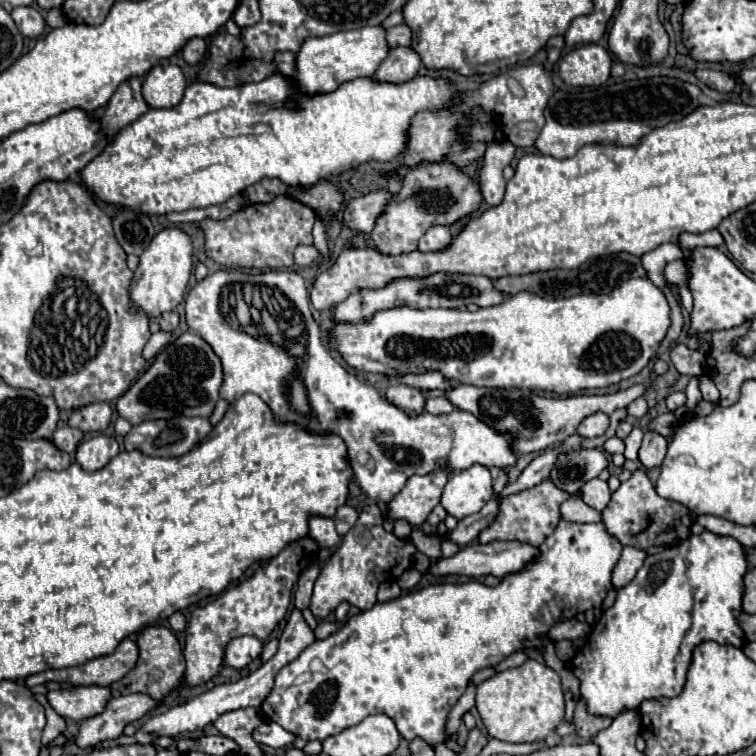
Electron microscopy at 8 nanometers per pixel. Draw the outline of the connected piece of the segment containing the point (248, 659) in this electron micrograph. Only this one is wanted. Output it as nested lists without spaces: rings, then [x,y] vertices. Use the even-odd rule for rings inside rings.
[[[250,635],[236,637],[232,643],[228,643],[224,651],[224,665],[242,669],[262,655],[262,647],[264,643],[256,637],[250,637]]]

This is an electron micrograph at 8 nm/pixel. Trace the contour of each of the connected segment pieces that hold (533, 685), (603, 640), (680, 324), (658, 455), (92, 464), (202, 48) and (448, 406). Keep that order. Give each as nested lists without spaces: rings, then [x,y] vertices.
[[[528,659],[516,669],[506,669],[486,679],[476,689],[476,709],[488,729],[490,737],[508,743],[530,743],[544,739],[548,747],[558,745],[556,725],[564,717],[564,693],[560,675],[544,663]]]
[[[710,531],[690,535],[684,543],[650,555],[636,577],[626,587],[618,589],[614,605],[602,613],[586,645],[570,661],[570,669],[580,681],[580,695],[588,713],[614,719],[624,711],[636,711],[644,701],[678,697],[686,683],[696,645],[716,641],[720,645],[742,647],[744,633],[740,631],[736,617],[742,611],[744,573],[746,559],[742,545],[736,543],[736,539],[724,539]]]
[[[664,285],[664,293],[666,293],[666,299],[671,308],[672,325],[670,325],[666,337],[656,353],[657,357],[662,357],[669,352],[671,347],[676,344],[675,341],[685,326],[680,299],[674,295],[674,289],[670,285]]]
[[[646,431],[644,439],[642,439],[642,447],[638,451],[638,459],[640,459],[642,467],[646,471],[650,471],[654,467],[660,467],[664,457],[666,457],[666,447],[668,447],[666,437],[662,437],[654,431]]]
[[[96,435],[78,445],[76,461],[84,471],[102,469],[112,457],[118,455],[118,441],[112,435]]]
[[[192,39],[192,41],[188,41],[186,47],[182,49],[182,55],[184,55],[186,63],[198,65],[198,63],[202,63],[206,51],[208,51],[208,45],[204,43],[204,39]]]
[[[432,397],[426,399],[426,411],[434,413],[434,415],[442,415],[442,413],[452,413],[456,407],[446,399],[446,397]]]

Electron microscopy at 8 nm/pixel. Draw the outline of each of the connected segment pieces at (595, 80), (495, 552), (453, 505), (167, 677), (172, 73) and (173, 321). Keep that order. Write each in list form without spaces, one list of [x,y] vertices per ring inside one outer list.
[[[598,43],[578,45],[560,59],[560,77],[572,87],[598,87],[606,83],[612,69],[612,55]]]
[[[492,541],[488,545],[470,543],[462,547],[454,557],[442,557],[436,563],[430,565],[432,575],[466,575],[466,577],[482,577],[482,575],[496,575],[504,577],[512,571],[520,571],[520,567],[528,565],[536,557],[536,547],[524,545],[524,543],[512,543],[512,541]]]
[[[470,467],[468,471],[450,473],[442,491],[442,507],[448,515],[464,519],[480,511],[492,499],[492,477],[488,467]]]
[[[162,625],[146,627],[138,635],[136,643],[138,643],[138,649],[140,649],[140,659],[138,659],[136,667],[124,679],[112,683],[110,689],[114,693],[118,693],[118,695],[148,693],[154,699],[164,699],[168,693],[172,693],[172,689],[178,687],[178,683],[180,683],[180,679],[184,675],[184,669],[186,669],[186,661],[184,661],[180,643],[178,643],[176,635],[168,627],[162,627]]]
[[[158,63],[152,67],[142,83],[142,95],[146,103],[154,109],[170,109],[176,107],[186,89],[186,77],[178,65]]]
[[[164,313],[158,319],[158,323],[160,323],[160,329],[162,331],[174,331],[178,327],[178,315],[176,313]]]

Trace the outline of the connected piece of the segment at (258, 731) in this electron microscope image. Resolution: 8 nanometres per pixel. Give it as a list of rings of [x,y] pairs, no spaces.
[[[262,723],[260,727],[254,729],[252,737],[254,737],[256,743],[266,745],[266,747],[272,747],[272,749],[286,749],[296,739],[294,733],[286,731],[278,723]]]

